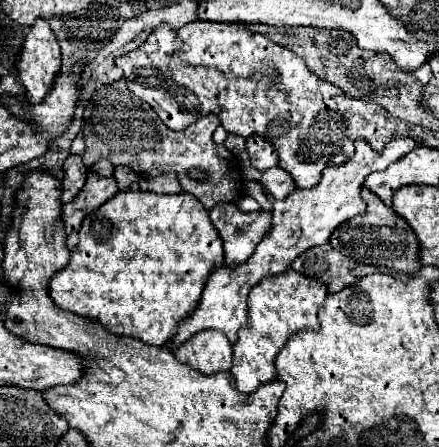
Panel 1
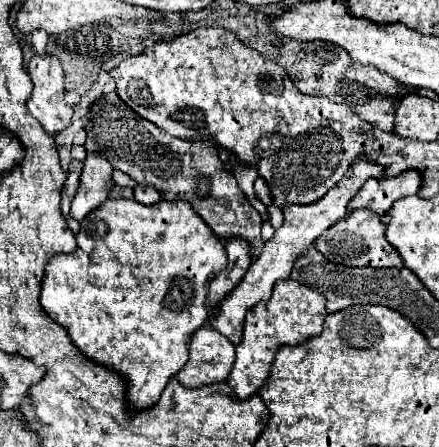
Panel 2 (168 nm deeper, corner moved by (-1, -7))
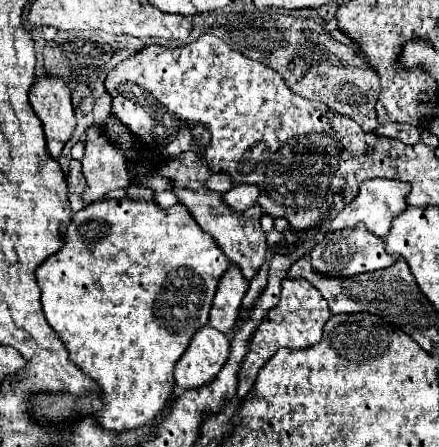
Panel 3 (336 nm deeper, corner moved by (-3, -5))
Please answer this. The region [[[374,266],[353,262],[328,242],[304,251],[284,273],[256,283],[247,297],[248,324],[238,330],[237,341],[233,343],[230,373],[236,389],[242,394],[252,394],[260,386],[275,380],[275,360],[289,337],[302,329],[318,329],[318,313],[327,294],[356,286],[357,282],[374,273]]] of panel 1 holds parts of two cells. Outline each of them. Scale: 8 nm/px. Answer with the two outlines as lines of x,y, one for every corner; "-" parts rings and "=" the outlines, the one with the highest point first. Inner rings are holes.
329,242
310,247
290,264
290,268
297,273
326,285
329,295
356,286
357,282
374,273
374,266
353,262
=
291,268
286,269
284,273
279,273
279,275
266,277
252,287
247,297
248,324
243,325
238,330
237,341
233,343
233,365
230,373
232,373
238,391
241,391
242,394
252,394
260,386
275,380
275,360
278,353
280,353
284,344
287,344
292,334
300,332
302,329
316,330
319,328
318,313
327,294
329,294
329,291
326,285
323,285
317,279
297,273

